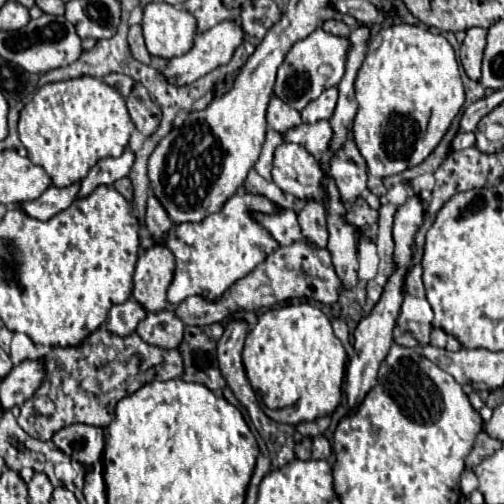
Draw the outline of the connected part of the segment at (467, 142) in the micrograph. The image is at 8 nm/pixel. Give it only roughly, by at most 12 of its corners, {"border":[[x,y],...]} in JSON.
{"border":[[457,134],[451,142],[451,150],[463,150],[475,144],[475,136]]}

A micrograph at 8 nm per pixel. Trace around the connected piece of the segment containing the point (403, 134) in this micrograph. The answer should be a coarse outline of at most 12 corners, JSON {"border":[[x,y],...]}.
{"border":[[381,28],[353,136],[377,178],[421,164],[465,102],[453,46]]}

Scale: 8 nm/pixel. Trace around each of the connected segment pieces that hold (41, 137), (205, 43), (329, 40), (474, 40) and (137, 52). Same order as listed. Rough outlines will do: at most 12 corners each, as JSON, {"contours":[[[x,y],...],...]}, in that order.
{"contours":[[[93,76],[45,84],[19,112],[27,158],[59,188],[131,132]],[[225,20],[197,34],[163,74],[185,86],[227,64],[245,32]],[[321,28],[293,44],[275,96],[301,112],[343,78],[349,40]],[[467,30],[459,58],[471,80],[481,78],[487,30]],[[141,24],[129,28],[133,56],[145,64],[151,62],[143,42]]]}

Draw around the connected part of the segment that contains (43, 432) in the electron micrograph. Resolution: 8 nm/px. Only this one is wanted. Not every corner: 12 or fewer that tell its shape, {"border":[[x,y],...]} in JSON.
{"border":[[103,326],[45,356],[19,426],[105,428],[115,404],[183,376],[177,350]]}

